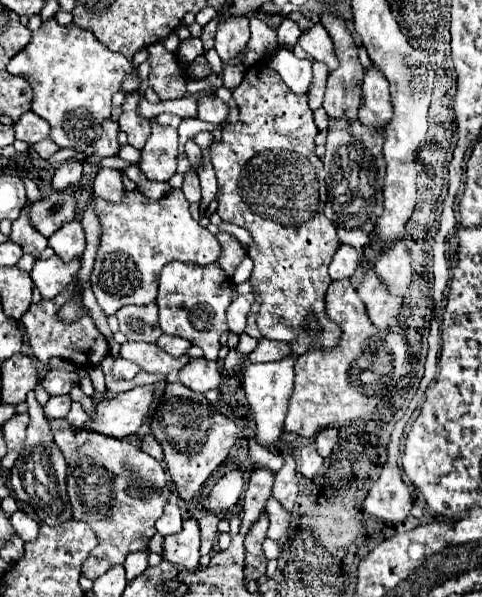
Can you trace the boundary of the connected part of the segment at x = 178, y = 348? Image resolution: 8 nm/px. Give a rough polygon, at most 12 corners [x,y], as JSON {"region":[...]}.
{"region":[[161,334],[155,342],[167,354],[179,358],[191,346],[183,338]]}

